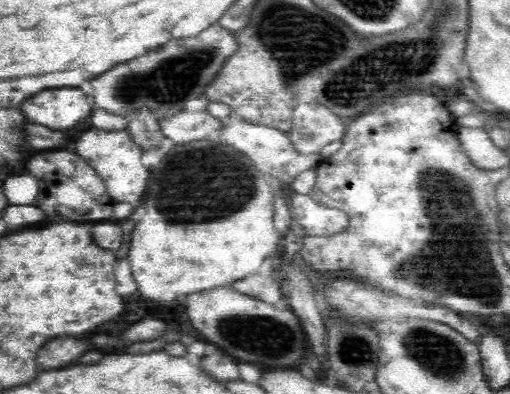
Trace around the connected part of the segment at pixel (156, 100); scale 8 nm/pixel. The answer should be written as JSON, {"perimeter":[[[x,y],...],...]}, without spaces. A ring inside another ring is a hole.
{"perimeter":[[[215,22],[197,35],[169,39],[137,56],[137,59],[117,63],[113,69],[94,77],[91,81],[92,103],[119,115],[131,115],[139,105],[148,105],[157,111],[167,105],[185,104],[188,99],[199,98],[206,93],[208,85],[216,81],[216,75],[224,69],[225,62],[243,46],[235,31]]]}

